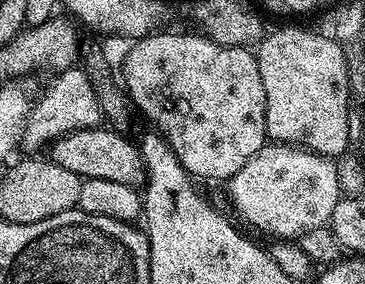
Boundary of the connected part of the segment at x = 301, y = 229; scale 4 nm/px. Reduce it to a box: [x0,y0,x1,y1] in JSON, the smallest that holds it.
[230,142,342,238]

